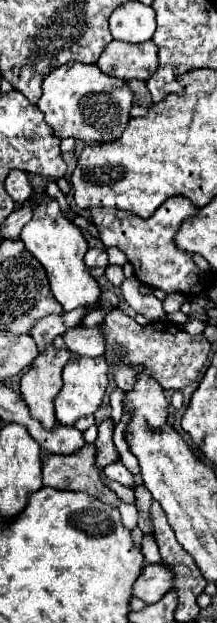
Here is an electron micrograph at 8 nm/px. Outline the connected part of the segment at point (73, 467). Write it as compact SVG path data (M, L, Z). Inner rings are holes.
M86 444L82 452L76 452L74 456L48 456L46 462L42 462L42 484L56 490L86 492L104 504L118 508L120 500L116 492L98 478L94 456L94 444Z

